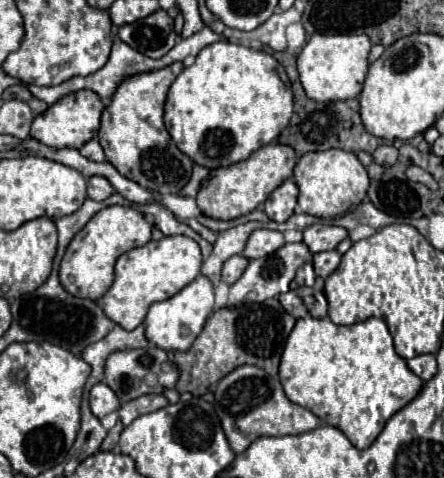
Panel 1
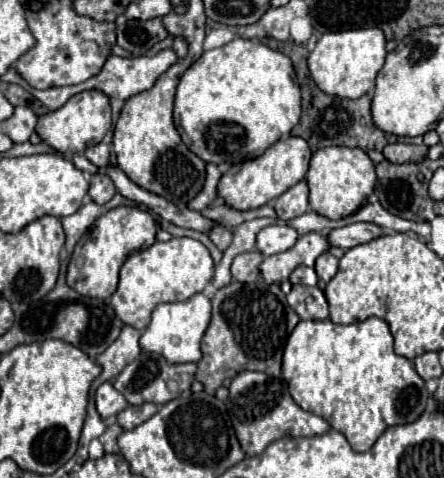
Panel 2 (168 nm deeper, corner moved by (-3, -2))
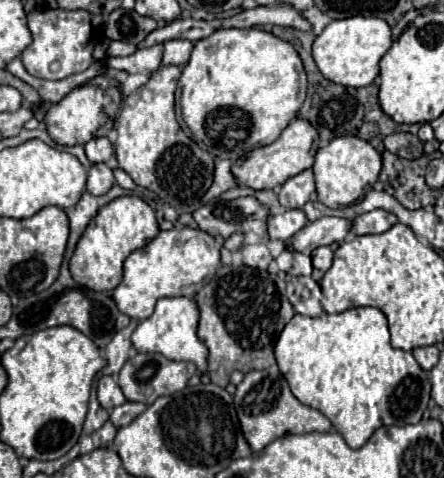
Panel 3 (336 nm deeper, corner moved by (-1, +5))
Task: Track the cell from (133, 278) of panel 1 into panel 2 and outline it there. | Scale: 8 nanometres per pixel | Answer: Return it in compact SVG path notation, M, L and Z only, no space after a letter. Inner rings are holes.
M172 237L166 243L154 243L144 251L132 253L120 269L120 283L110 305L116 317L136 329L144 329L150 321L150 313L160 303L186 301L194 293L200 293L214 275L214 263L208 249L190 237Z

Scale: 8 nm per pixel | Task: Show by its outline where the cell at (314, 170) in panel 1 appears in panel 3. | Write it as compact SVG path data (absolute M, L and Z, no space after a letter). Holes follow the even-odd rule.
M340 136L316 152L312 170L316 176L318 200L328 208L340 208L360 200L364 188L372 186L378 180L378 174L382 170L382 154L370 142L358 136Z

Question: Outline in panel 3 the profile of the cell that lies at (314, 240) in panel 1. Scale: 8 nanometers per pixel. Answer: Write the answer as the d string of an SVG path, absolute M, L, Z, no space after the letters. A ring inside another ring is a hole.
M372 210L352 222L352 234L380 234L390 230L398 218L386 210Z

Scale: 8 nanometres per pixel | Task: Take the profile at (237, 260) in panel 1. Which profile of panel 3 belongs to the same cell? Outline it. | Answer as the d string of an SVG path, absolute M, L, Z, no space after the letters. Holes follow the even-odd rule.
M254 244L254 246L244 246L242 248L242 262L250 268L258 268L258 270L266 270L272 262L272 254L266 248L266 244Z

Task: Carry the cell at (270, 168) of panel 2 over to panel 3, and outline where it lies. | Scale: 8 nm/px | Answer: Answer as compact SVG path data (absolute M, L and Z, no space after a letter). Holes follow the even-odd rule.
M296 118L294 122L290 122L284 132L280 134L280 138L274 144L256 148L254 152L248 152L242 160L236 160L232 166L232 172L238 180L240 186L248 186L254 190L266 190L266 188L276 188L282 186L290 176L300 174L302 170L312 168L314 164L314 138L318 138L318 130L302 118Z

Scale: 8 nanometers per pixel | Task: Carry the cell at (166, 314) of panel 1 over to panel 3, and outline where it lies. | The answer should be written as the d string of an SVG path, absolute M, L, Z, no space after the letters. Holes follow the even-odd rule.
M162 298L156 304L156 310L150 318L138 324L132 334L132 346L136 352L158 352L168 360L176 362L194 362L200 374L206 372L208 366L208 348L196 336L198 328L198 306L192 298Z

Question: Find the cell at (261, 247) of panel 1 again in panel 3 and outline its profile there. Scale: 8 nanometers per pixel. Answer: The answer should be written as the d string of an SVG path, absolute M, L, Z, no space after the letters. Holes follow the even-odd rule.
M292 208L286 210L278 216L272 216L268 222L268 232L270 232L270 240L290 240L298 230L302 230L306 226L306 214L300 208Z

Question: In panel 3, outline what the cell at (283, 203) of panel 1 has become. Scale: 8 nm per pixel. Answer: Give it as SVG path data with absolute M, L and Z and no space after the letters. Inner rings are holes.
M304 170L292 178L288 178L280 188L278 188L278 198L284 208L302 208L316 192L314 186L314 174L312 170Z

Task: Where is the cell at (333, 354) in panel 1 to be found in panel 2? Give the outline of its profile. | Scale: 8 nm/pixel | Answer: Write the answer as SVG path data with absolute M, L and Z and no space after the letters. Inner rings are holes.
M370 317L352 325L336 325L326 321L300 321L288 337L282 361L282 375L288 383L292 399L304 409L326 419L332 429L340 431L354 451L370 451L376 439L390 425L404 425L416 421L428 403L428 391L422 377L416 373L414 363L394 353L394 339L388 323Z

